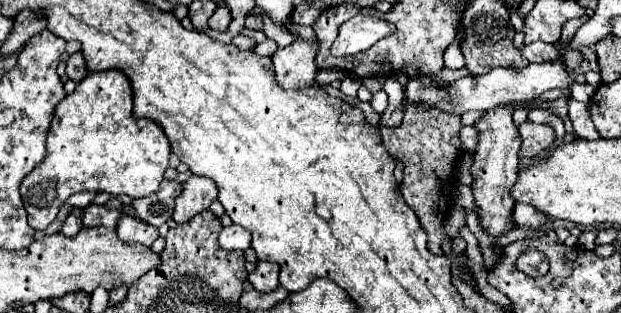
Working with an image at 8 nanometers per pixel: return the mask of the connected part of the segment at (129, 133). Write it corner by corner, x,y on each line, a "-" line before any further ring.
106,70
106,72
90,72
84,80
78,82
76,90
68,94
62,102
58,102
54,110
54,118
50,124
50,132
46,138
46,158
38,164
26,180
22,180
20,194
24,208
28,212
28,224
34,230
46,230
52,220
56,218
60,206
76,192
94,190
94,192
108,192
112,196
126,194
130,198
142,198
158,190
164,172
168,168
170,156
170,142
164,130
154,120
144,120
146,124
140,126
140,120
132,114
132,84
128,76
120,70

